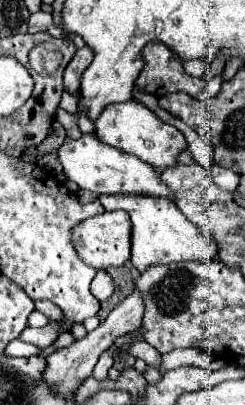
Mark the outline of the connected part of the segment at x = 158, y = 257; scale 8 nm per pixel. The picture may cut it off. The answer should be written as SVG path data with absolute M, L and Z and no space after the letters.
M101 195L99 201L103 203L105 211L123 209L129 213L135 229L131 263L139 273L151 265L165 265L179 261L201 261L201 263L219 261L217 241L211 235L201 233L199 227L195 227L173 203L169 203L169 199L155 199L143 195Z

